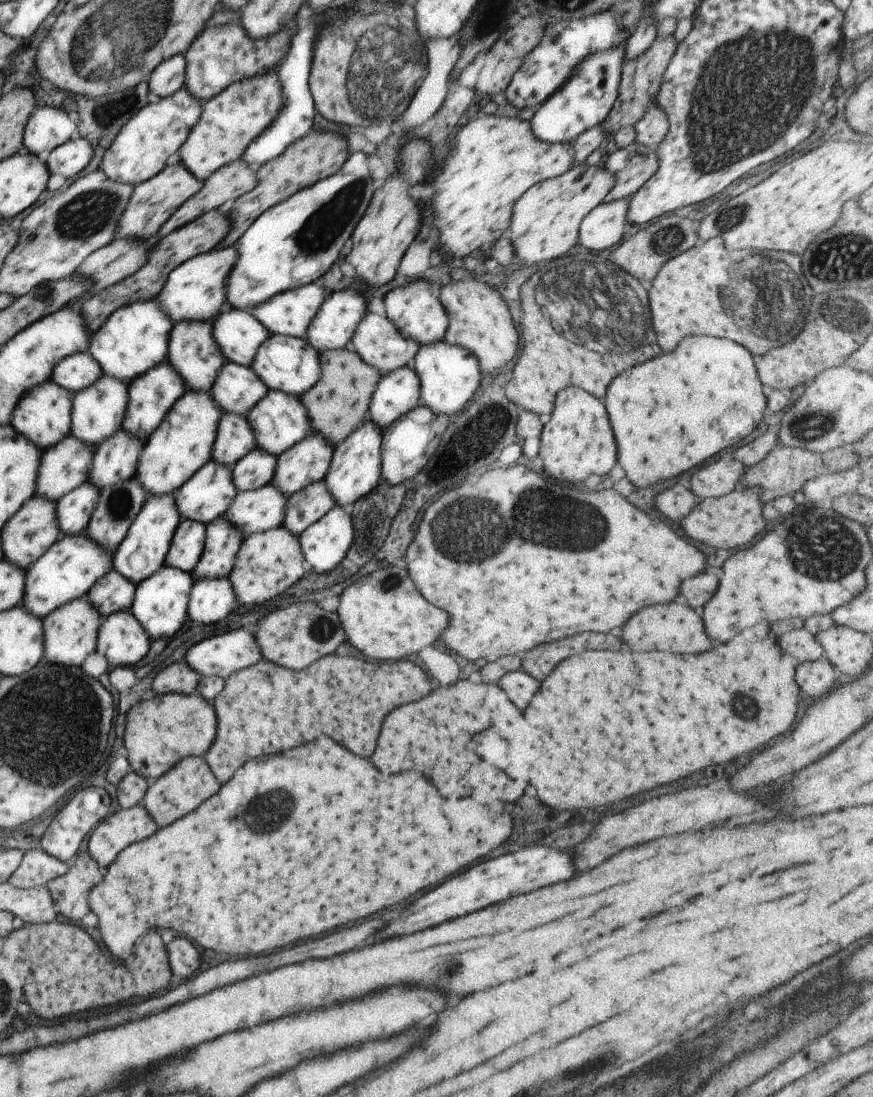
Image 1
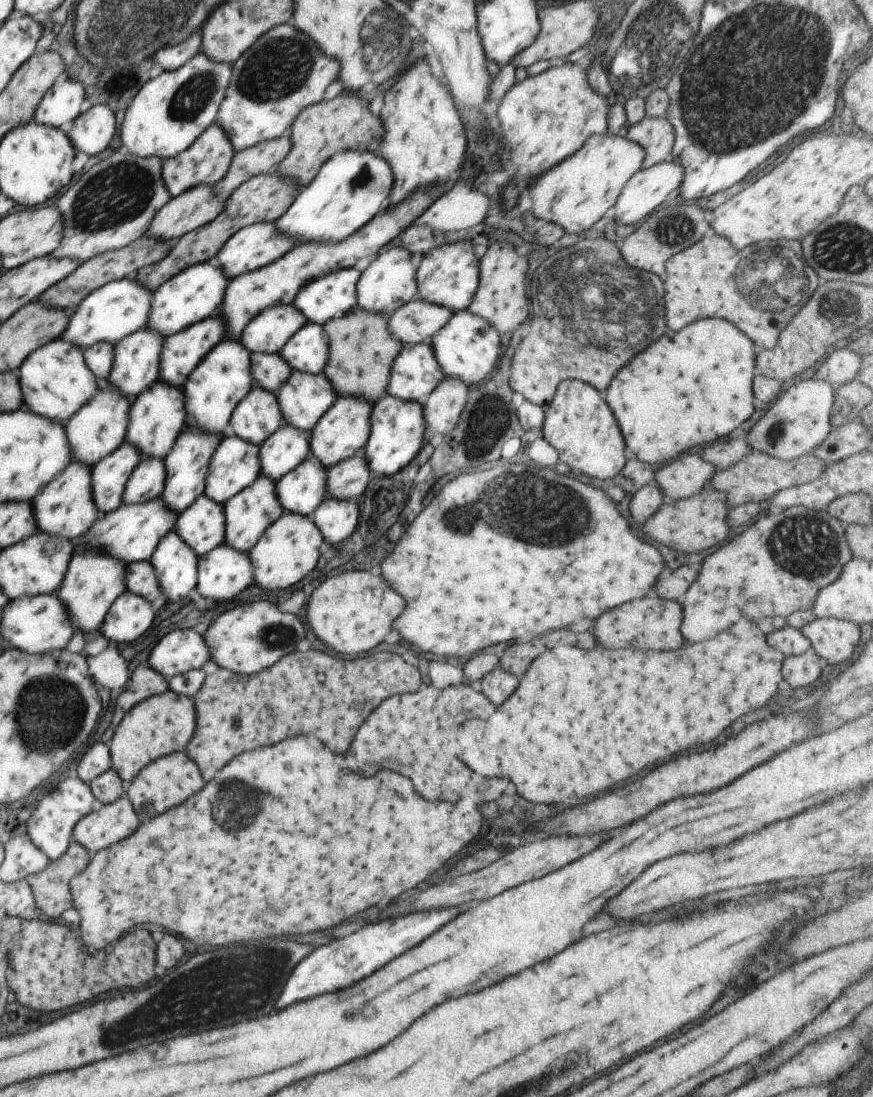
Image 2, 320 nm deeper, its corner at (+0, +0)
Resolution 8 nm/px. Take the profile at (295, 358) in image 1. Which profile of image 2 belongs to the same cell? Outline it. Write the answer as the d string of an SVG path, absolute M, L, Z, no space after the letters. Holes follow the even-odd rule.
M306 323L284 344L279 353L293 371L323 373L329 360L329 344L323 326Z

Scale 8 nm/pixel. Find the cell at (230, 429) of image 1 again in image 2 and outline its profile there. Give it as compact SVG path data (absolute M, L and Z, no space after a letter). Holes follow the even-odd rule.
M254 386L236 406L229 429L232 436L260 447L281 425L285 420L276 393Z

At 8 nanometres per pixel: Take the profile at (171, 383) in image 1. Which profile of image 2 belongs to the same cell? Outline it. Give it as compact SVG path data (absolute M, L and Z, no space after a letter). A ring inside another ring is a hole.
M218 313L212 318L200 320L200 322L192 324L192 326L188 326L184 331L165 338L162 354L160 354L159 380L174 386L174 388L182 388L188 376L200 364L204 356L207 356L208 352L212 351L212 348L215 348L225 339L224 334L226 334L226 324L224 324L221 314Z

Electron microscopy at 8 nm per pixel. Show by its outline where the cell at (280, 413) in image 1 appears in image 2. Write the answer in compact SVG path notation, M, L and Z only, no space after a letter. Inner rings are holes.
M294 371L276 398L285 424L310 434L338 396L324 373Z

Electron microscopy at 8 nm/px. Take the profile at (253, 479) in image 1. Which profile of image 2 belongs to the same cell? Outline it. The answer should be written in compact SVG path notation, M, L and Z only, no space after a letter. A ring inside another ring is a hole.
M281 425L260 447L260 475L275 482L297 468L310 456L310 434L290 425Z

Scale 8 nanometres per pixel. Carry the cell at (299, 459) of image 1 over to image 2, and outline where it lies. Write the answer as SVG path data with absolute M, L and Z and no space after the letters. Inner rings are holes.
M339 396L318 420L309 438L310 455L327 470L361 453L370 435L370 416L373 404L356 396Z

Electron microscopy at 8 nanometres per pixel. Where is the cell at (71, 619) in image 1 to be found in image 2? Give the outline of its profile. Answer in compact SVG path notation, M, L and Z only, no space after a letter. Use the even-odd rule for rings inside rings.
M76 548L76 552L70 556L68 572L56 593L58 600L70 614L75 632L86 634L100 630L112 604L126 591L126 566L122 560L116 560L110 554Z

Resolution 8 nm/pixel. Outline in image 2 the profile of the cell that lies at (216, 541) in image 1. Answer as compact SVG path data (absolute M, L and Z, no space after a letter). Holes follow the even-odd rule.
M264 474L259 475L251 486L244 488L231 500L228 500L223 507L225 544L236 548L236 551L240 550L240 552L248 554L264 535L264 532L284 513L278 502L275 481Z

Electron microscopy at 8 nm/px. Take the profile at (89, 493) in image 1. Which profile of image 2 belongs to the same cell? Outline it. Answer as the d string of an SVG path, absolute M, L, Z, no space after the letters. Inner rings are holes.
M125 441L92 467L92 500L100 516L116 511L122 505L126 482L141 460L140 452Z

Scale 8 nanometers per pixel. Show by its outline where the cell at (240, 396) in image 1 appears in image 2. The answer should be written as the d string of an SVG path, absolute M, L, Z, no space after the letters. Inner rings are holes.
M258 352L250 354L250 374L252 374L252 380L256 387L277 393L293 372L290 364L286 364L282 360L280 353Z

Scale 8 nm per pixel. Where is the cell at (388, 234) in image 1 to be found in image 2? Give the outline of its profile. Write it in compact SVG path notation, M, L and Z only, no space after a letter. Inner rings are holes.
M418 58L410 70L397 76L386 92L380 116L386 134L378 152L388 162L394 184L384 208L402 204L414 190L449 184L459 174L466 152L466 130L451 100L424 58Z

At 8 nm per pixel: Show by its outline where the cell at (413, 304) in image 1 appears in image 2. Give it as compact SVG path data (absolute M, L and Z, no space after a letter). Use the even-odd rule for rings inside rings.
M460 240L452 244L443 244L424 255L416 268L416 298L424 302L438 304L450 308L453 313L469 308L472 297L478 289L480 260L474 254L474 244L471 240Z

